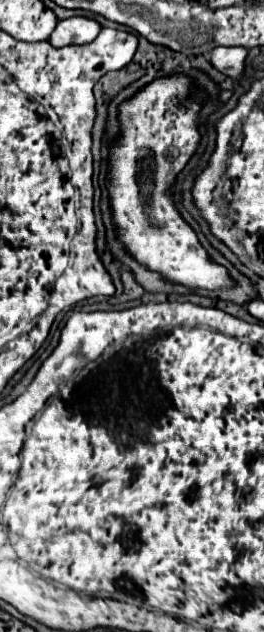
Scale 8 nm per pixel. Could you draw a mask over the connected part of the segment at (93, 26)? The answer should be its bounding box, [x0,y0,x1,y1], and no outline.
[49,16,101,48]

